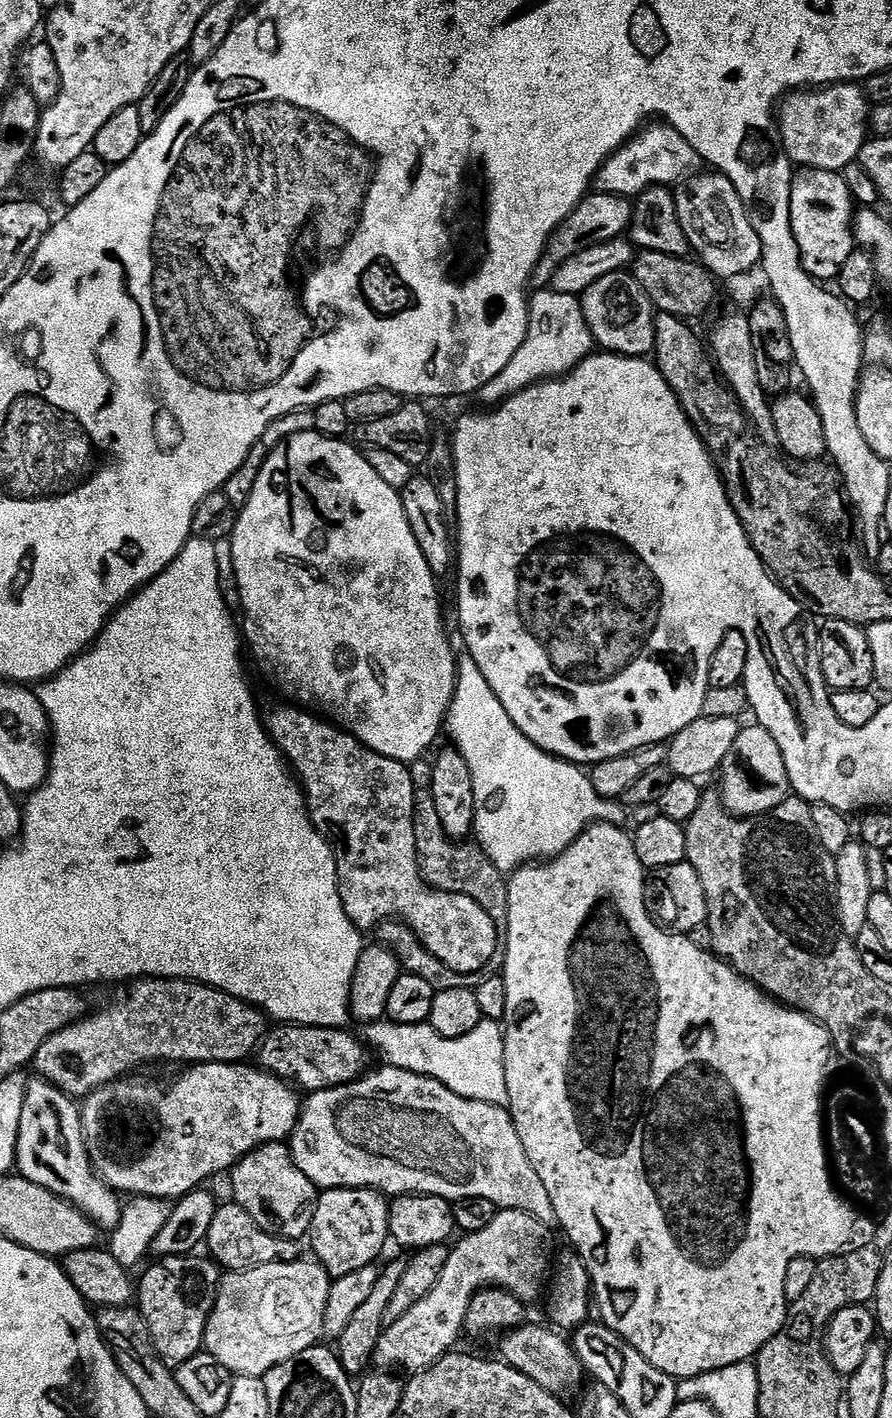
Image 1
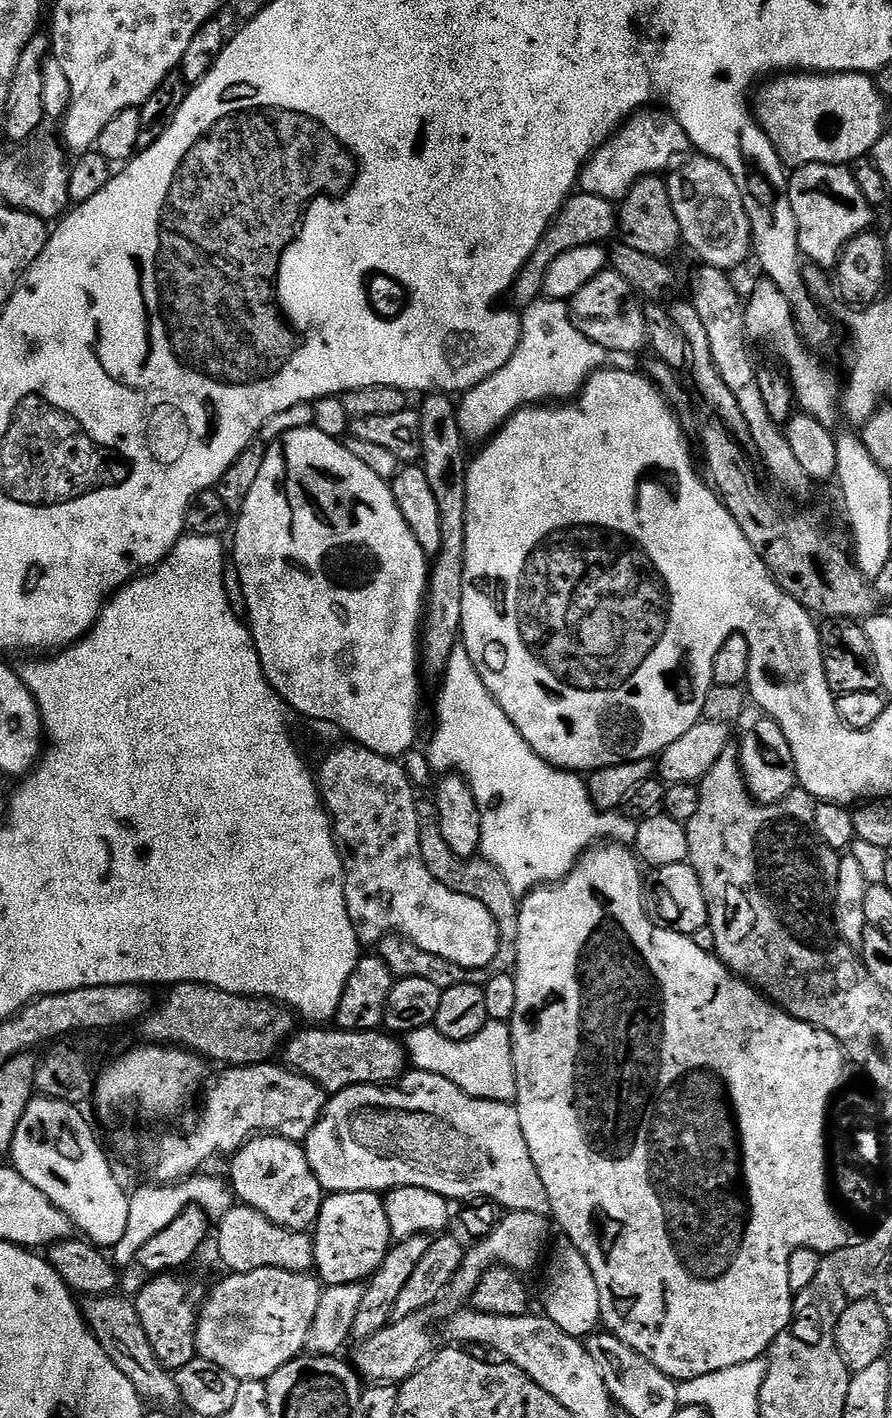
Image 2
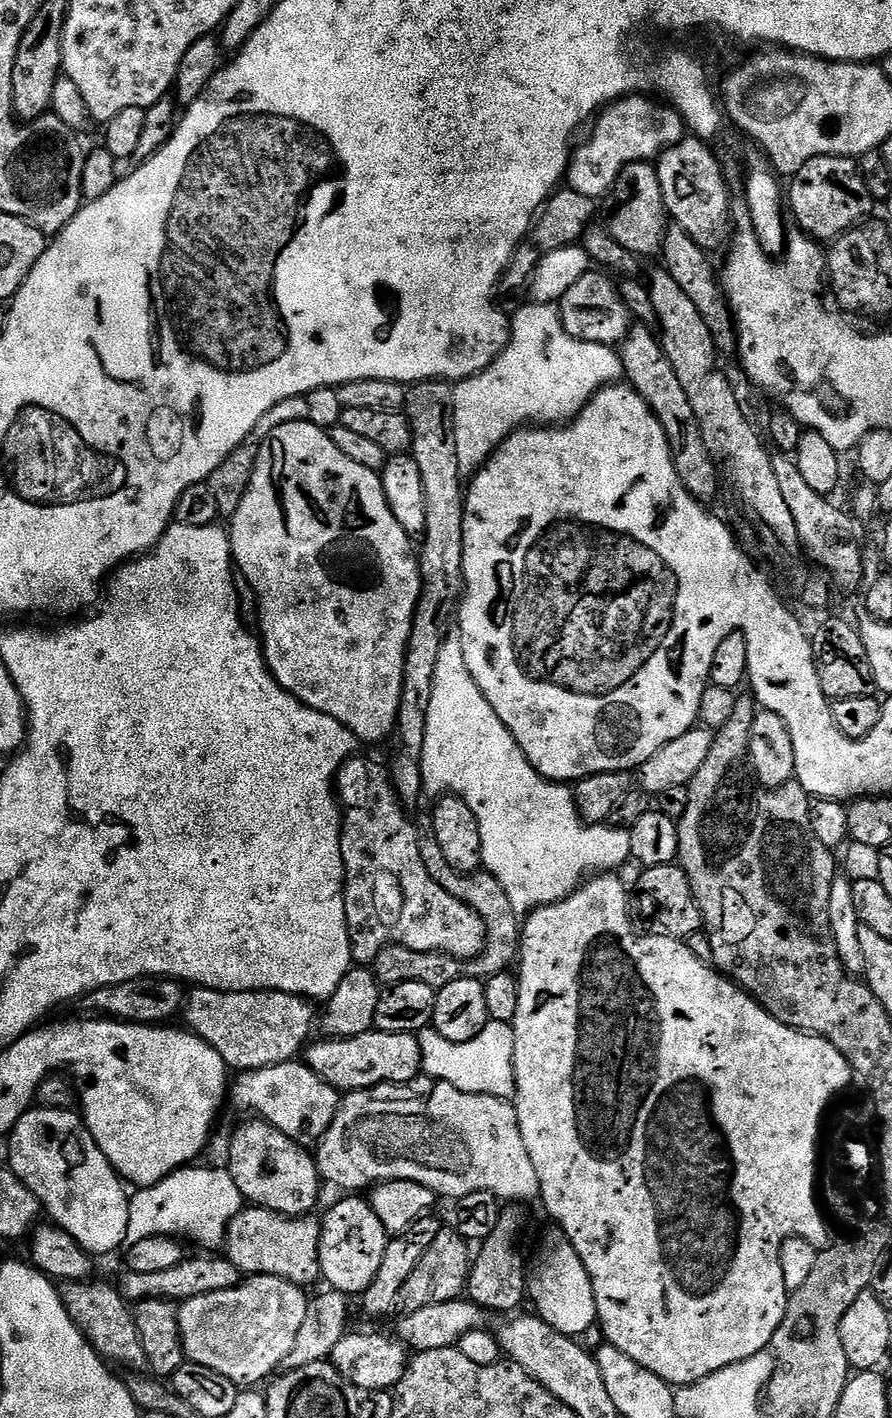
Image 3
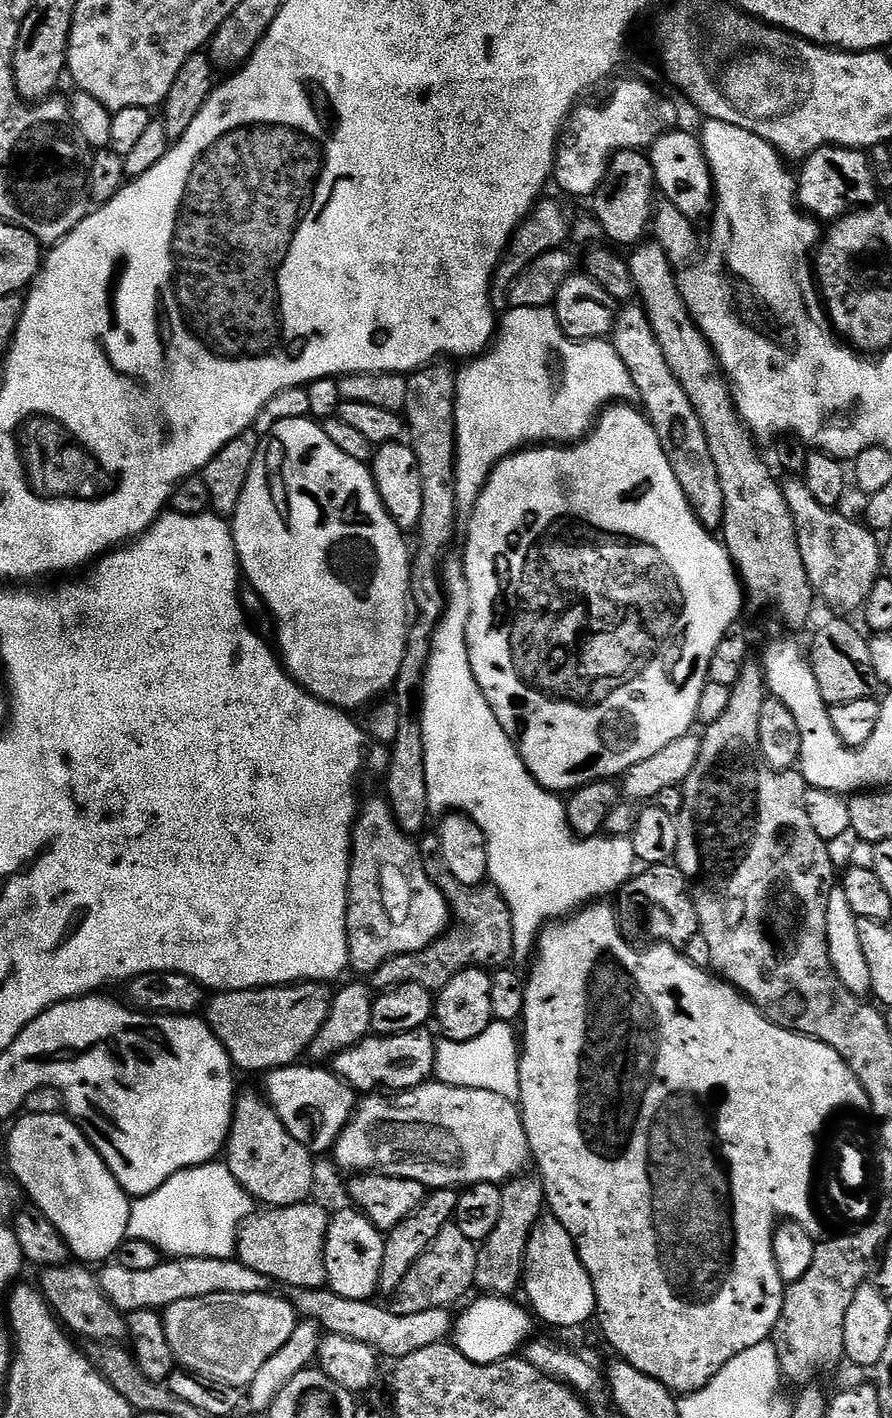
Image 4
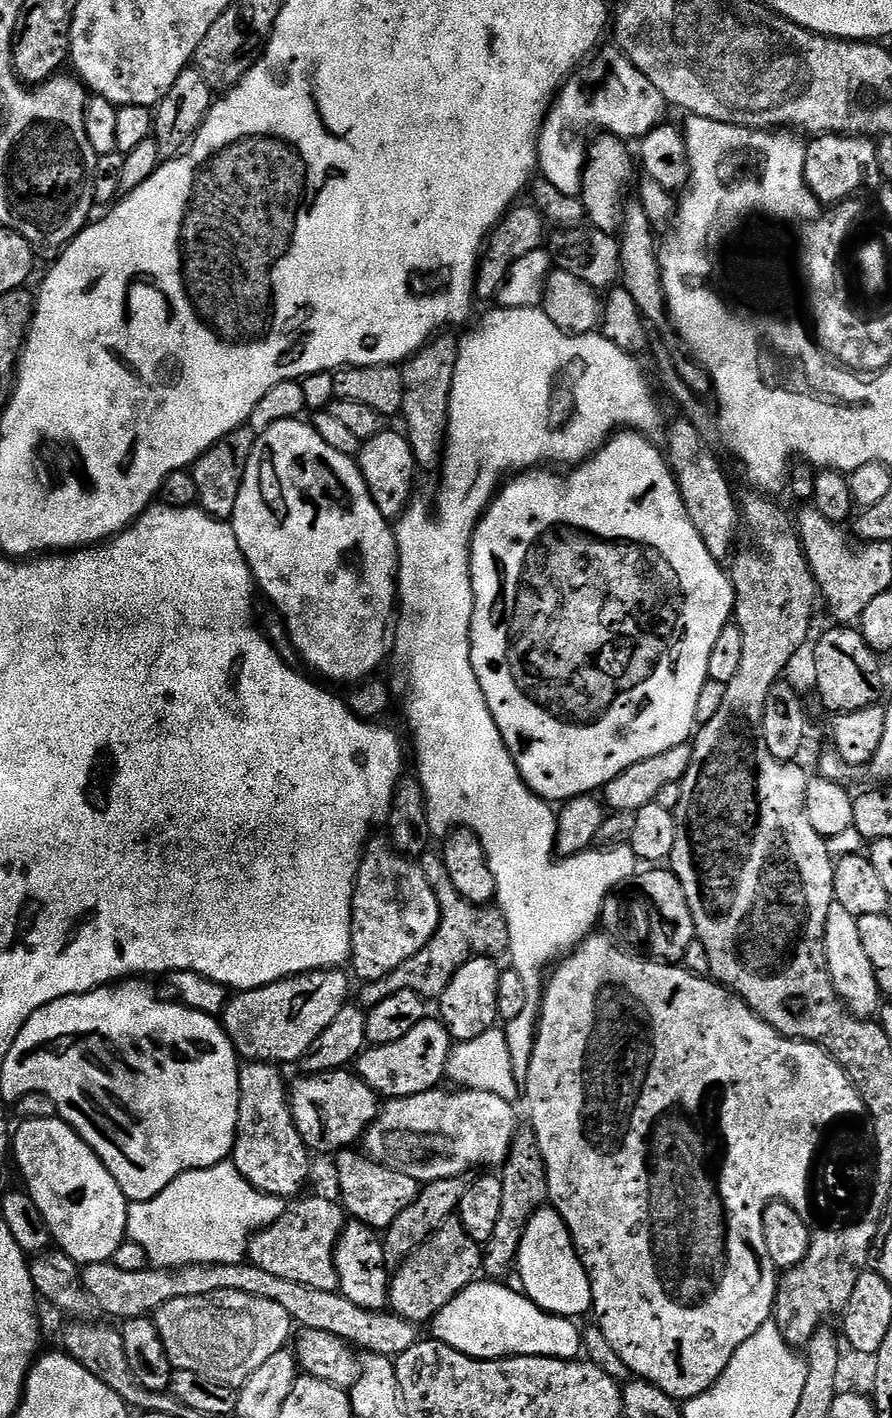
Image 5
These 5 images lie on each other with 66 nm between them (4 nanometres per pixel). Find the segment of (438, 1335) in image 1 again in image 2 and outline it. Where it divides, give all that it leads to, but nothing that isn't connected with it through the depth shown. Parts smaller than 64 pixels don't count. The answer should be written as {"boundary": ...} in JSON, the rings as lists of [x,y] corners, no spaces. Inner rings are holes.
{"boundary":[[[513,1212],[501,1215],[500,1223],[490,1235],[477,1239],[473,1248],[469,1247],[464,1254],[464,1261],[454,1274],[454,1278],[448,1283],[446,1300],[454,1304],[463,1305],[471,1301],[472,1290],[480,1281],[481,1274],[493,1266],[507,1266],[517,1274],[525,1274],[545,1255],[544,1243],[548,1240],[549,1221],[543,1216],[533,1212]],[[417,1314],[405,1320],[393,1320],[378,1334],[359,1341],[356,1353],[350,1359],[351,1367],[361,1381],[372,1384],[394,1384],[408,1380],[433,1355],[432,1332],[428,1329],[427,1315]]]}

